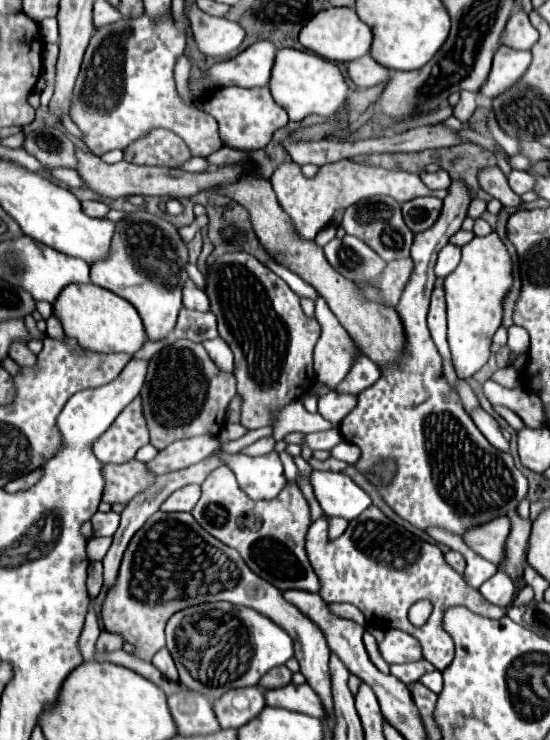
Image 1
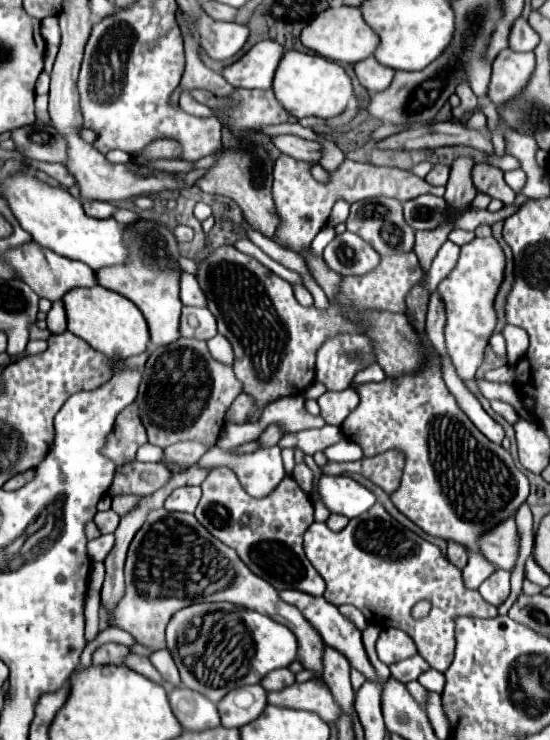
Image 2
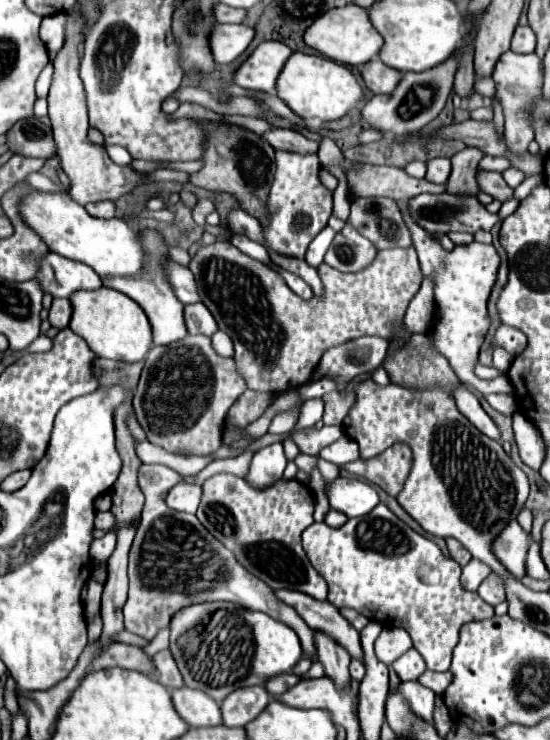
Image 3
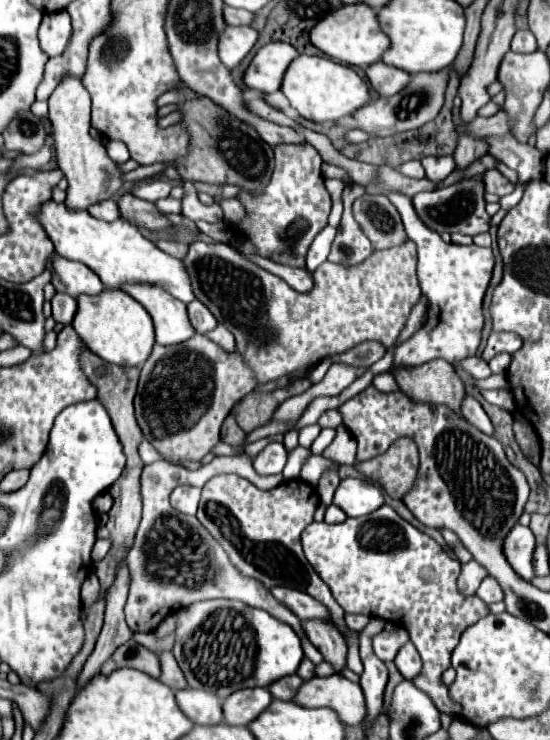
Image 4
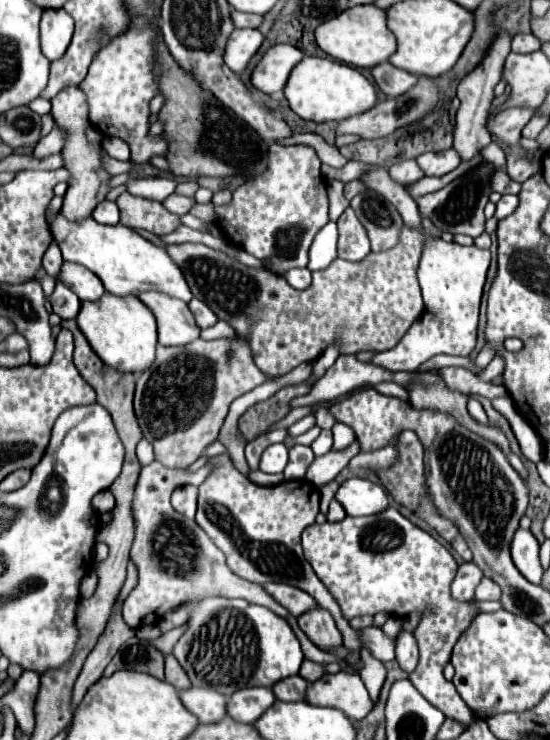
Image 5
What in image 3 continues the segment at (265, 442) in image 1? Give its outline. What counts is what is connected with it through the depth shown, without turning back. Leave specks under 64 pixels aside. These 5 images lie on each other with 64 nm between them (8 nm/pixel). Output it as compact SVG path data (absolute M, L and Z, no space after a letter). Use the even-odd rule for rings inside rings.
M296 410L278 414L278 416L272 420L268 432L270 432L270 434L288 434L288 432L292 432L292 428L294 428L294 424L296 424L296 416L298 416Z

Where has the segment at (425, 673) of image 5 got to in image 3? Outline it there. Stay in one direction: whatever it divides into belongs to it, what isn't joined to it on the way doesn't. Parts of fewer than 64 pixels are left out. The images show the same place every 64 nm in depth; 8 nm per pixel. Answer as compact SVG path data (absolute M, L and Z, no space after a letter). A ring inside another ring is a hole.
M378 504L366 516L348 520L342 528L330 528L324 522L314 522L304 530L302 544L312 566L328 582L328 602L332 602L336 608L354 608L368 620L376 620L384 626L406 628L414 648L422 654L428 668L418 680L422 680L424 686L432 688L436 694L442 694L452 680L452 674L446 670L450 668L452 650L458 644L458 630L466 622L494 616L494 608L490 604L486 604L478 594L470 594L462 588L460 566L452 558L446 558L432 540L420 536L402 520L398 520L384 504Z

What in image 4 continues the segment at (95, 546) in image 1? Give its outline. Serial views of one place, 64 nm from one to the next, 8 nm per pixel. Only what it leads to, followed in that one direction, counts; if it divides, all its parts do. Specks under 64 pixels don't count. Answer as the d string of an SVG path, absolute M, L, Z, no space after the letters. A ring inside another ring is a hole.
M98 540L98 542L94 544L94 548L92 548L92 560L94 560L94 562L100 562L110 548L112 548L112 542L110 542L110 540Z

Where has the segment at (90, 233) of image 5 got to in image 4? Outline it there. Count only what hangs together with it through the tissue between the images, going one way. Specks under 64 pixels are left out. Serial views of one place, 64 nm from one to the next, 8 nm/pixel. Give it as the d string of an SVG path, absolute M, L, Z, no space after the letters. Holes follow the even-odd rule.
M48 200L40 204L36 220L44 226L44 232L48 232L48 238L52 240L56 254L86 264L100 276L104 288L120 288L120 284L140 282L158 284L184 304L196 298L184 262L162 252L156 244L146 240L134 224L128 224L122 218L114 222L102 222L90 216L86 210L68 210L64 202Z

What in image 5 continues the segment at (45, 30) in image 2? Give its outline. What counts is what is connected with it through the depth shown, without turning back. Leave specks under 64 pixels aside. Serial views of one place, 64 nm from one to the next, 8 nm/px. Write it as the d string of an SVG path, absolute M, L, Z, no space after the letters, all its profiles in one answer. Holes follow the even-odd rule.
M44 10L40 22L40 46L42 54L48 60L58 60L64 56L74 32L74 20L68 12L60 10Z

